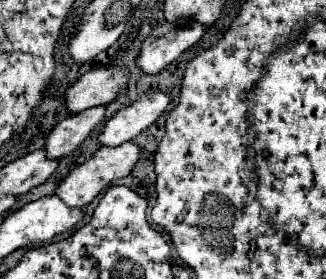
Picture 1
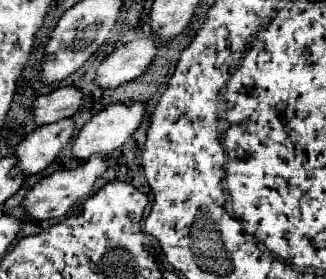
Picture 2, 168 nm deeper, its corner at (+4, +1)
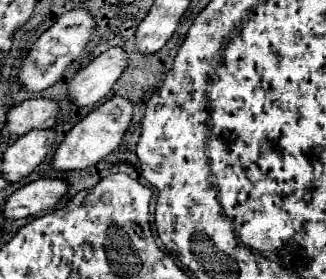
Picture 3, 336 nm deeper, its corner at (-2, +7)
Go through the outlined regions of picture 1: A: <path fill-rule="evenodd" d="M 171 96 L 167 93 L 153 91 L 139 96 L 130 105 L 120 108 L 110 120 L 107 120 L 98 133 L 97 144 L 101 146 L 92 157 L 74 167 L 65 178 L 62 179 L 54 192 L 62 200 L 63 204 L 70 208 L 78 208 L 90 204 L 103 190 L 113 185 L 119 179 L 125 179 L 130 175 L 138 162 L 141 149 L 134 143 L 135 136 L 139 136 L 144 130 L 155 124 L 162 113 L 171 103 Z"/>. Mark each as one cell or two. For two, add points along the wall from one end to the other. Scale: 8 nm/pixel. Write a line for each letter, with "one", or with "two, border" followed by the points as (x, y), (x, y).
A: two, border (132, 141), (124, 141), (113, 146), (103, 145), (101, 147)

